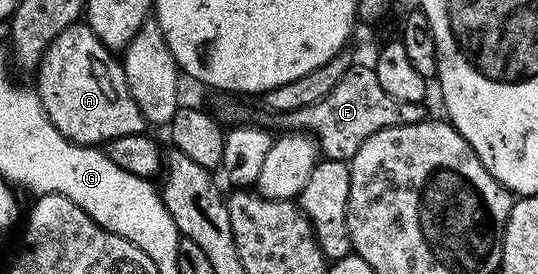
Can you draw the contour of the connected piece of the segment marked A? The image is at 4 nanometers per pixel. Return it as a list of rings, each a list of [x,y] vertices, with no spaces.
[[[77,22],[62,30],[62,34],[58,34],[54,42],[50,42],[35,69],[34,91],[40,97],[50,122],[54,122],[56,129],[74,144],[103,146],[114,138],[138,136],[145,131],[146,121],[142,110],[138,110],[138,102],[134,102],[126,86],[123,63],[112,56],[115,56],[113,49],[107,48],[94,34],[94,30],[88,28],[87,23]]]

